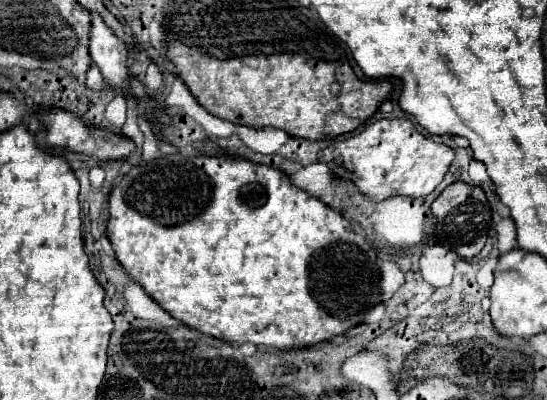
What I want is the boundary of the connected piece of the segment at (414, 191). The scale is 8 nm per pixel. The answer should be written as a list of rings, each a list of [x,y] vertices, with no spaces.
[[[378,119],[358,135],[336,141],[318,153],[318,161],[326,163],[336,177],[352,181],[364,197],[376,201],[394,195],[424,197],[432,193],[452,159],[454,151],[450,147],[424,137],[410,119]]]

